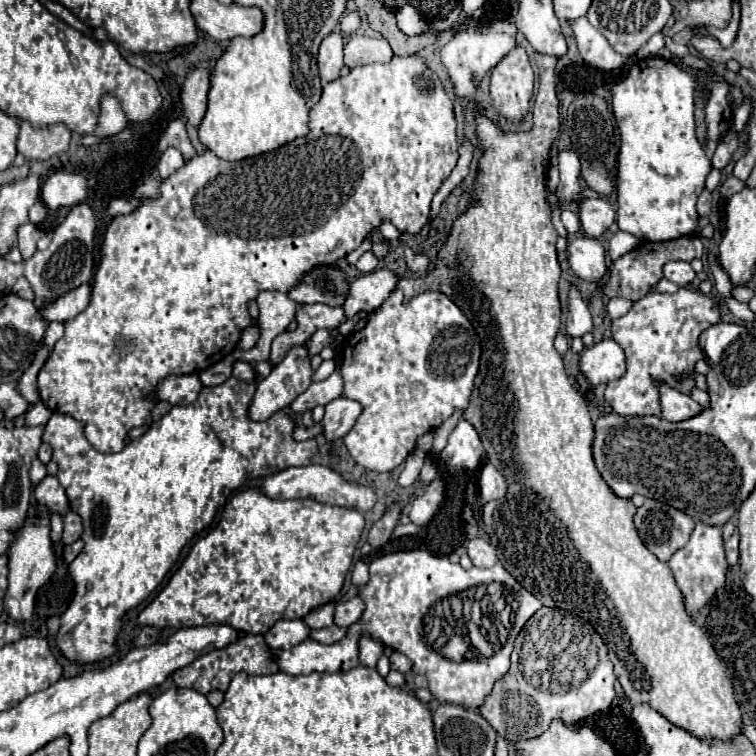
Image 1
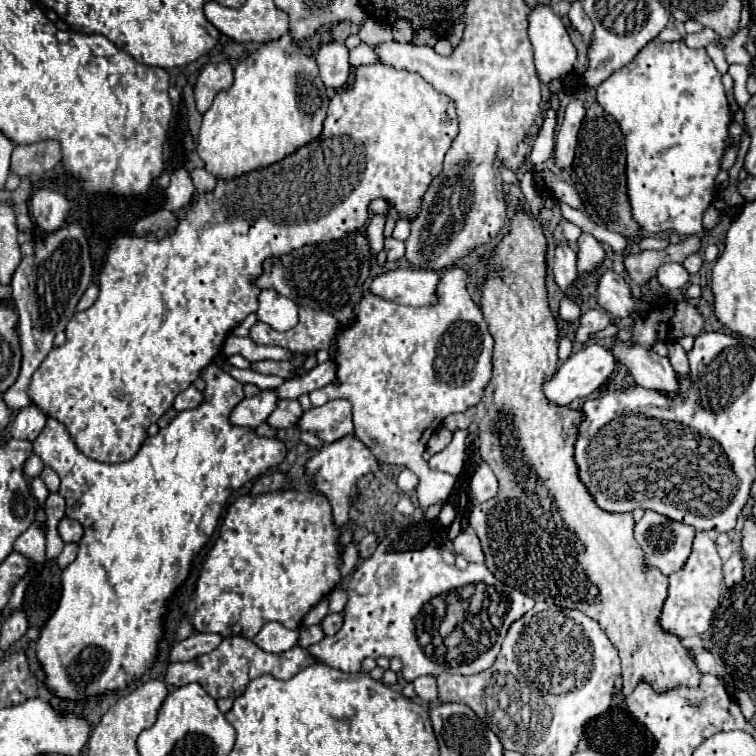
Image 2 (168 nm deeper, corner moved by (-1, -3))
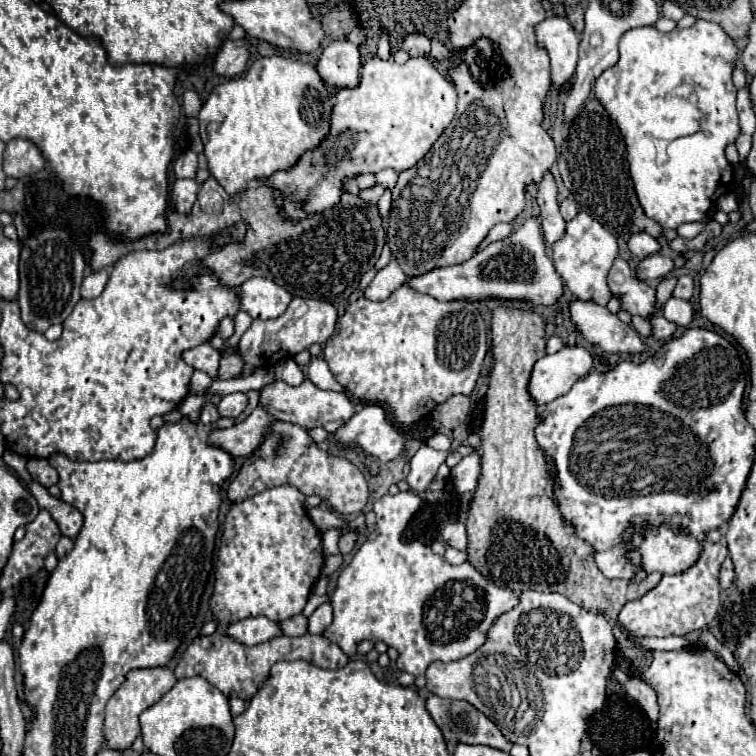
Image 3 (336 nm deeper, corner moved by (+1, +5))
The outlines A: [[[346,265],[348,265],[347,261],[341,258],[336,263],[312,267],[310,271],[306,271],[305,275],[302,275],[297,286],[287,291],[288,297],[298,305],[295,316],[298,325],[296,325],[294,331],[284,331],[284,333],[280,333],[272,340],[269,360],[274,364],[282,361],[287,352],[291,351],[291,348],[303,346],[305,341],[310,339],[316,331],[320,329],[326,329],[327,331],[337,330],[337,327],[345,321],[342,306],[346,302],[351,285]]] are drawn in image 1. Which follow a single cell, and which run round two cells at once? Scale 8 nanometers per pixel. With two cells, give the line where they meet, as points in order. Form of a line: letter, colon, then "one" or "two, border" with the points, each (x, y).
A: two, border (298, 305), (300, 303), (320, 302), (331, 306), (341, 306)

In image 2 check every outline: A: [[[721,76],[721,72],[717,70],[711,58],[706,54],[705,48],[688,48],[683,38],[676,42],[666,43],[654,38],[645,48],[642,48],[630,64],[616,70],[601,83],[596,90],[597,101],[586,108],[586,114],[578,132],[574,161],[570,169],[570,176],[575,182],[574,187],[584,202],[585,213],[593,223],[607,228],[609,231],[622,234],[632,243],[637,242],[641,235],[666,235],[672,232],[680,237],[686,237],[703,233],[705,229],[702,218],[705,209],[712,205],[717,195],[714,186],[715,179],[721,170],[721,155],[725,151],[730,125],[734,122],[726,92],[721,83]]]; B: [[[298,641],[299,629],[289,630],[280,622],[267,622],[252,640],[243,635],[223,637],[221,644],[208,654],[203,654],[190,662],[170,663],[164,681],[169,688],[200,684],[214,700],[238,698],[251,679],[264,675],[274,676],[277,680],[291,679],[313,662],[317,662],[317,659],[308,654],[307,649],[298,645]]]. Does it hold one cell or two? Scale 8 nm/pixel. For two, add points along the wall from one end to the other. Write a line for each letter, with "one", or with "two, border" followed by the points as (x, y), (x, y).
A: two, border (597, 101), (617, 122), (623, 134), (626, 195), (631, 217), (641, 234)
B: two, border (252, 641), (265, 651), (274, 653), (279, 653), (298, 645)

